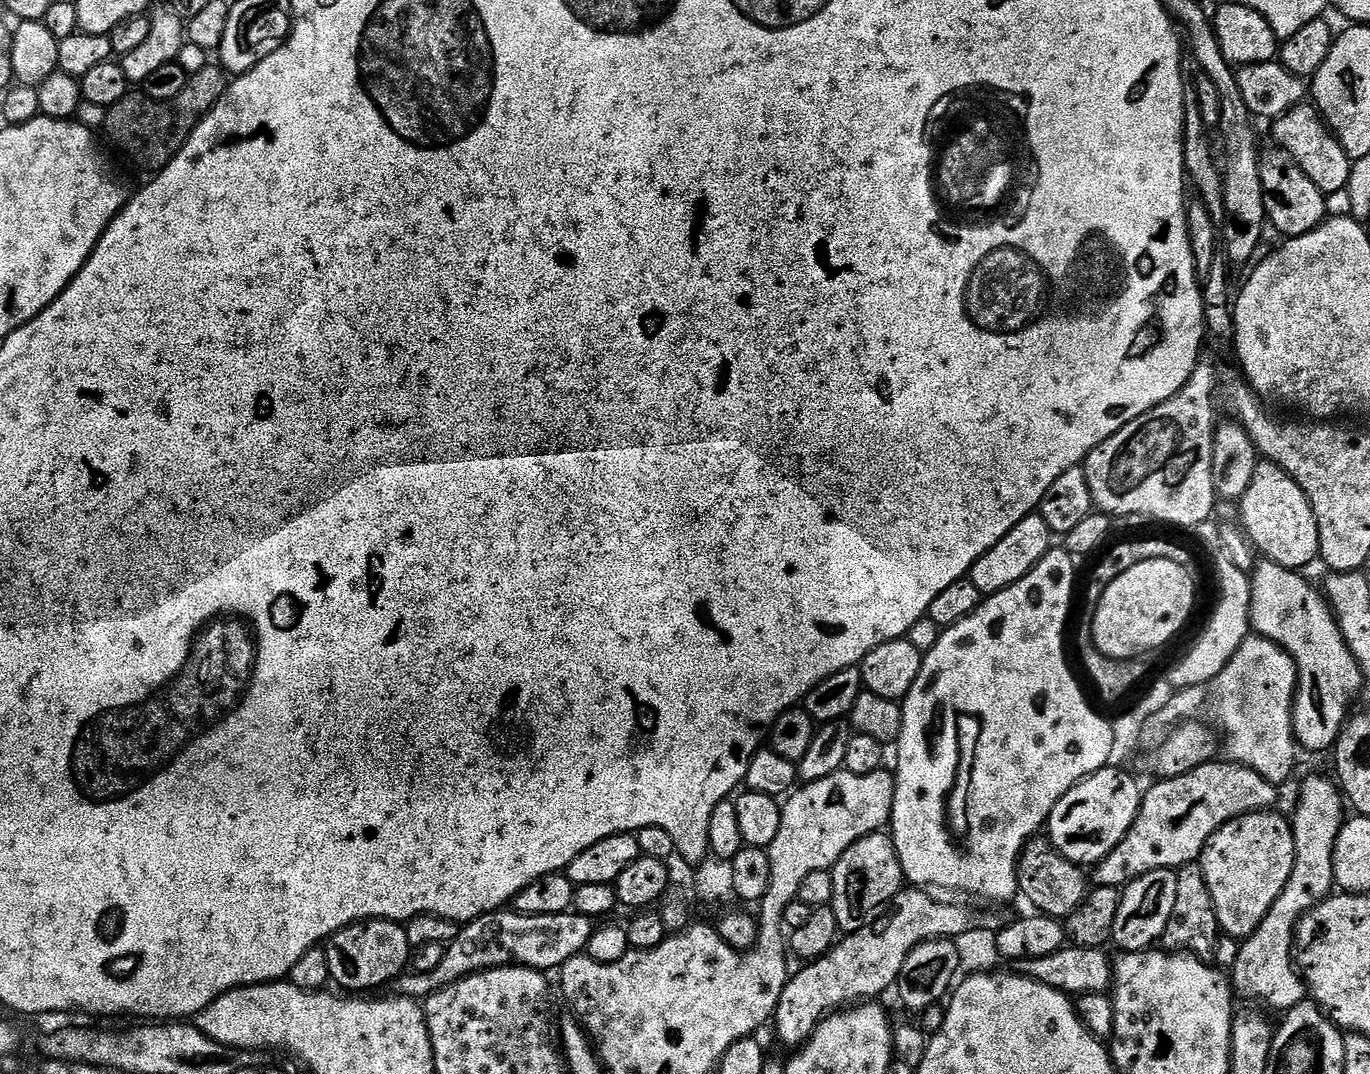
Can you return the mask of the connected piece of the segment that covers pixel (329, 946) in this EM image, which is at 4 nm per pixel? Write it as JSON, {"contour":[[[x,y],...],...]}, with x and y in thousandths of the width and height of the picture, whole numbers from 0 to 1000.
{"contour":[[[264,857],[245,868],[238,876],[236,887],[239,897],[239,908],[242,915],[249,916],[249,921],[257,926],[266,926],[268,920],[277,920],[285,917],[299,900],[298,889],[301,889],[302,884],[298,877],[298,866],[294,859],[288,857]]]}

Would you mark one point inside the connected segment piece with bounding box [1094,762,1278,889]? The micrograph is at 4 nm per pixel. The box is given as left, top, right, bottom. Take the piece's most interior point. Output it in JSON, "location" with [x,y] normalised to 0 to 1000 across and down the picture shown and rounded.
{"location":[858,762]}

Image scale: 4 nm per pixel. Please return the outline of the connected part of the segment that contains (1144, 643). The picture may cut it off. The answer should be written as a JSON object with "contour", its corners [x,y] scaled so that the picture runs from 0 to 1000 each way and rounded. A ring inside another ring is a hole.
{"contour":[[[837,521],[825,527],[813,542],[806,547],[802,552],[800,571],[796,571],[799,579],[799,598],[804,609],[810,613],[821,615],[833,611],[837,607],[843,608],[844,603],[853,600],[864,585],[864,580],[870,574],[870,565],[873,562],[873,540],[867,529],[860,527],[860,523],[853,521]]]}

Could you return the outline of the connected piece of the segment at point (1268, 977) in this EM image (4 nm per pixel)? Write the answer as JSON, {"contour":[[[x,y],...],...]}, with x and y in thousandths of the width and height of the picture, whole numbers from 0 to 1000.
{"contour":[[[966,723],[953,724],[949,746],[946,749],[946,761],[944,759],[942,764],[946,792],[945,810],[918,866],[903,882],[905,884],[898,904],[898,915],[904,930],[906,927],[908,931],[915,931],[917,934],[915,936],[929,939],[932,944],[939,942],[953,930],[953,917],[945,897],[946,863],[960,842],[969,837],[974,827],[974,791],[978,772],[982,766],[982,745],[979,735],[970,726]]]}

